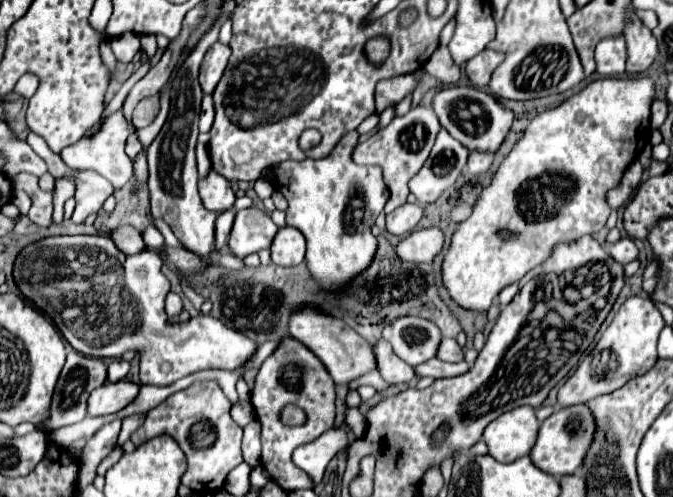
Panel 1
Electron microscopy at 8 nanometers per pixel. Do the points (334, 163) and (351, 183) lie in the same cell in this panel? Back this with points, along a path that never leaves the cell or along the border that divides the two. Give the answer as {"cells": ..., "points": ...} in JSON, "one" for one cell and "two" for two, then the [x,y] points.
{"cells":"one","points":[[341,182]]}

